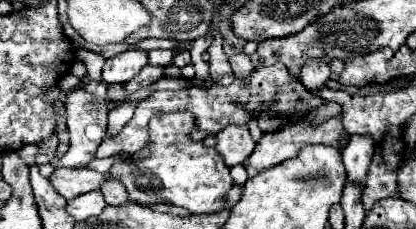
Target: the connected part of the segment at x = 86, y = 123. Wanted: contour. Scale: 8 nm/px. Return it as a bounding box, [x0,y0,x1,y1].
[51,88,109,168]

